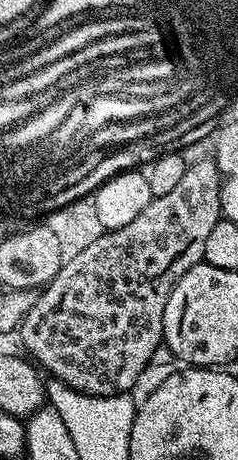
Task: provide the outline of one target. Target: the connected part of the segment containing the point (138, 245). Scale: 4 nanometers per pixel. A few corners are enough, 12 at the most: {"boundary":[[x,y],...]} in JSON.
{"boundary":[[214,158],[70,256],[26,354],[122,395],[220,217]]}

